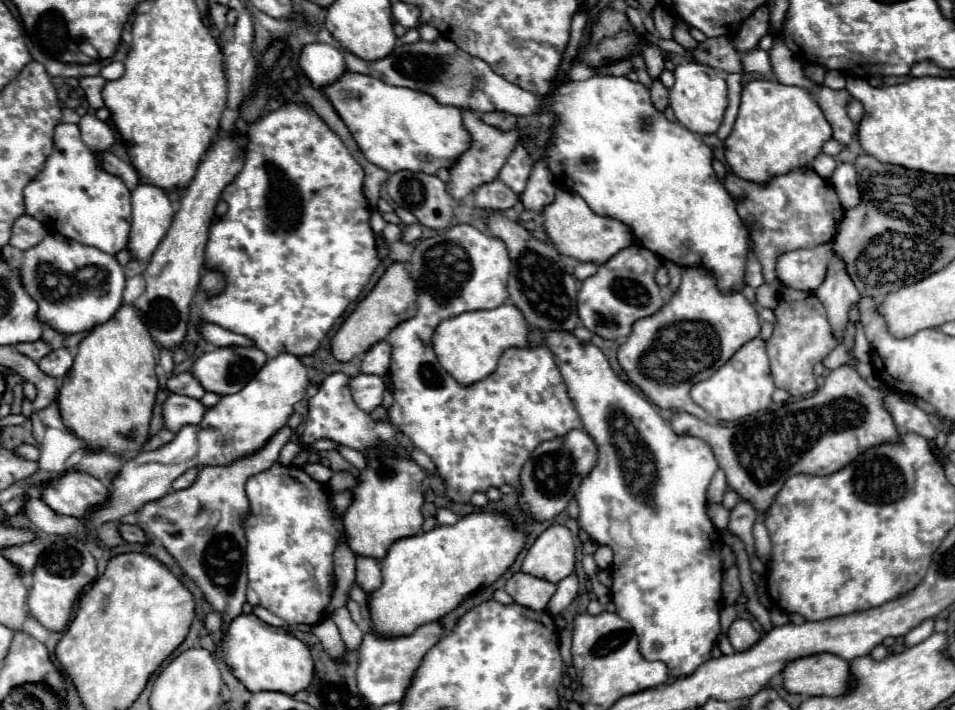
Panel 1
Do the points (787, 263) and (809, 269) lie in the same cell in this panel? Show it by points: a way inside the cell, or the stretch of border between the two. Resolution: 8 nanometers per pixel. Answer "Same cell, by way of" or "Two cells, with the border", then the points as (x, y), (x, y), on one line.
Same cell, by way of (802, 273)

